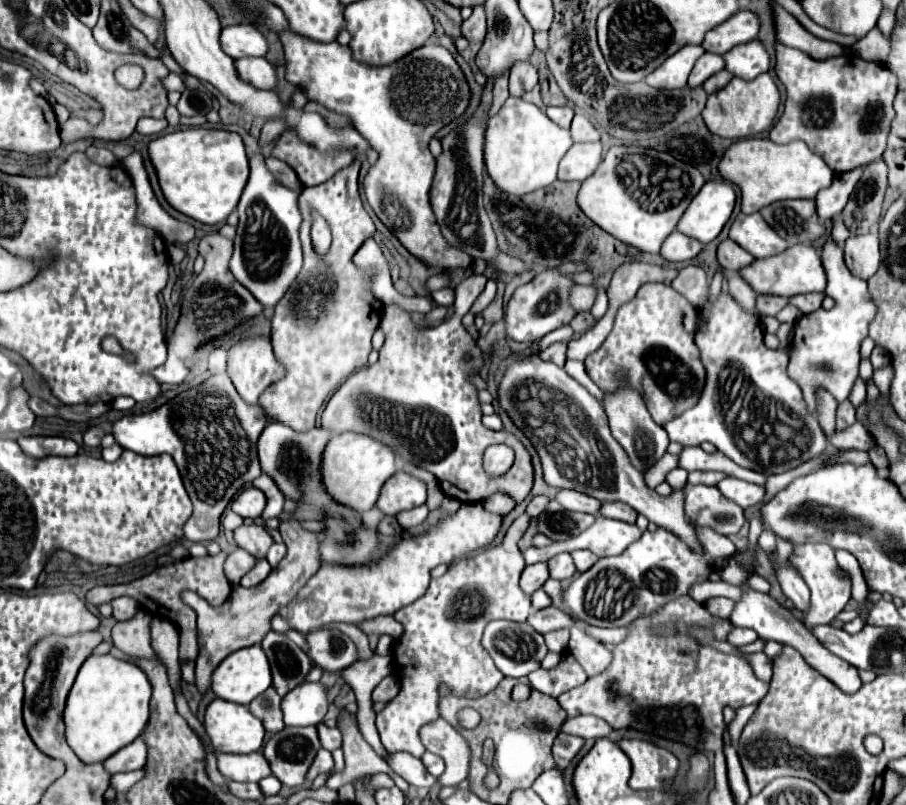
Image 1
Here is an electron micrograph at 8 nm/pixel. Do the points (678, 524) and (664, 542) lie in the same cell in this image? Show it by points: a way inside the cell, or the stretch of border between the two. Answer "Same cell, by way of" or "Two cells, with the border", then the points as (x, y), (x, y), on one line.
Two cells, with the border (658, 528), (665, 529), (665, 532), (673, 533), (673, 536), (676, 536), (679, 540), (682, 540), (685, 543), (685, 546), (688, 546), (693, 551)

